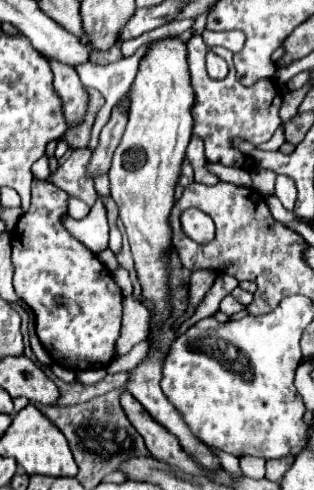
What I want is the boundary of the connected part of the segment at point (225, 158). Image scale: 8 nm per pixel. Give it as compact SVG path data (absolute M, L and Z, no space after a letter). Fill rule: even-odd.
M194 36L188 40L188 66L190 66L190 78L192 78L192 88L196 92L196 106L194 106L194 134L198 134L204 140L204 156L208 162L212 164L224 164L224 166L238 166L238 168L246 168L252 170L254 168L254 160L244 156L240 150L232 148L232 140L234 138L244 138L248 142L262 144L268 142L274 134L274 130L280 126L280 104L282 104L282 96L278 92L278 88L274 86L272 80L260 80L254 86L243 86L236 80L236 70L232 64L232 52L226 48L208 48L200 36ZM212 50L214 54L222 56L228 66L230 72L224 80L212 80L206 74L206 52Z

